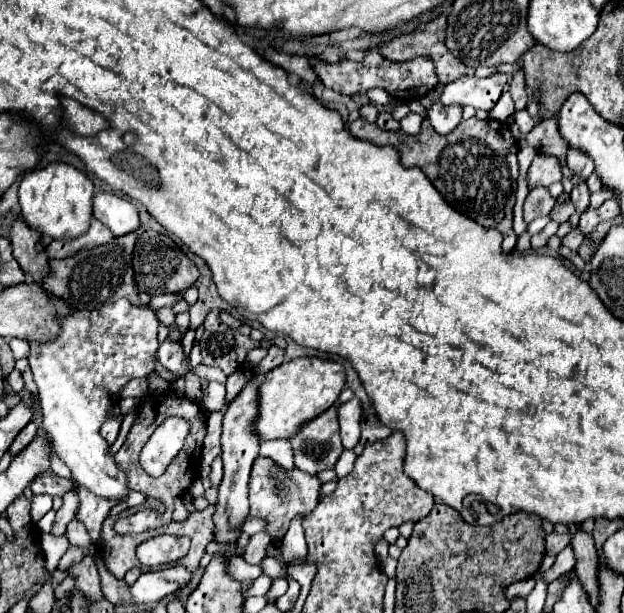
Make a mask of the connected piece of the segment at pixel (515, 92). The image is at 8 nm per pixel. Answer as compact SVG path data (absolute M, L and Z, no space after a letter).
M518 61L518 71L512 75L512 81L510 81L510 95L516 103L516 109L524 109L526 103L528 103L528 91L526 91L526 85L524 85L524 69L522 69L522 63Z

